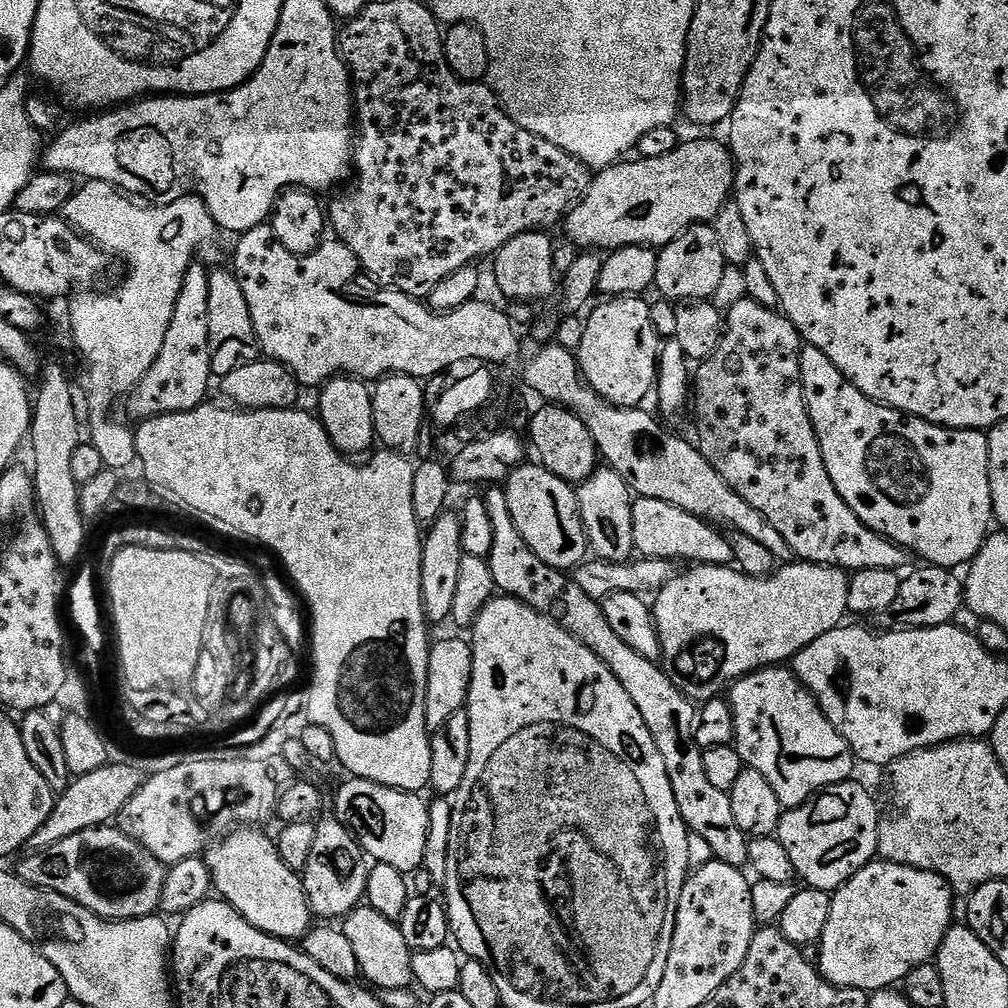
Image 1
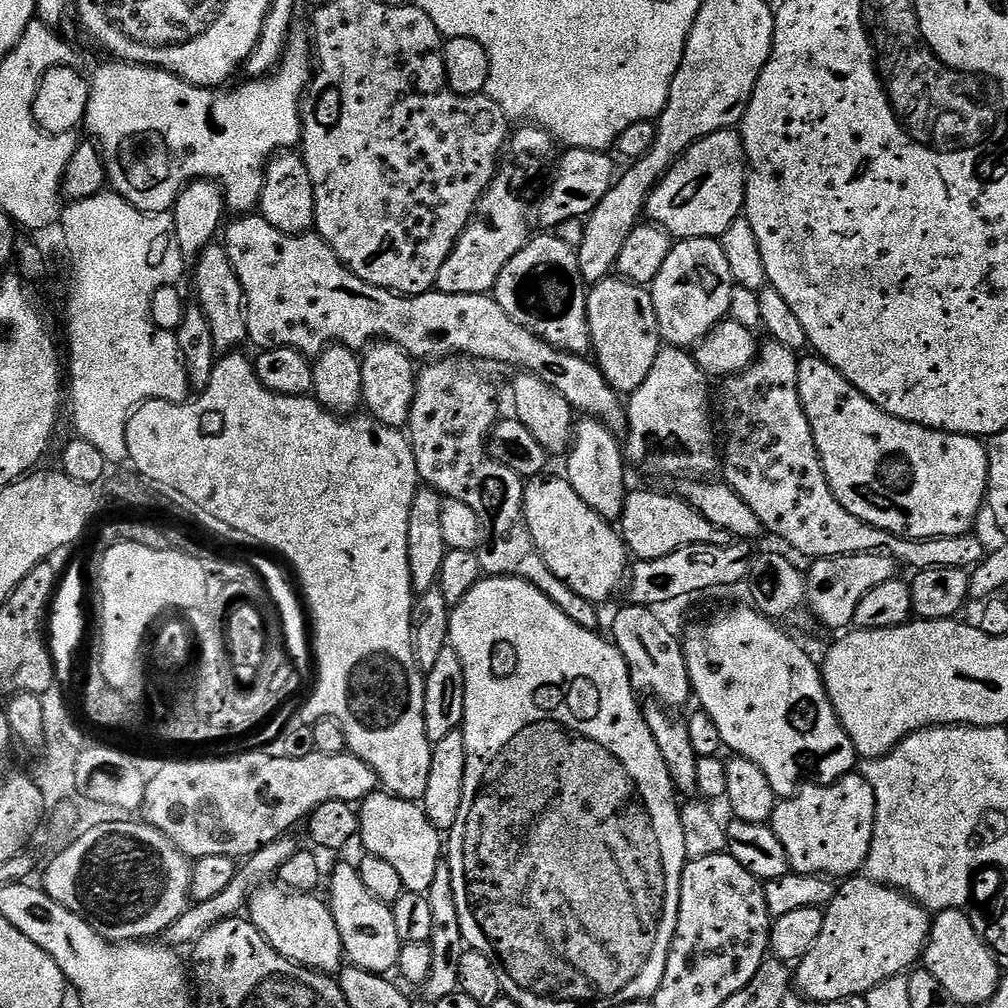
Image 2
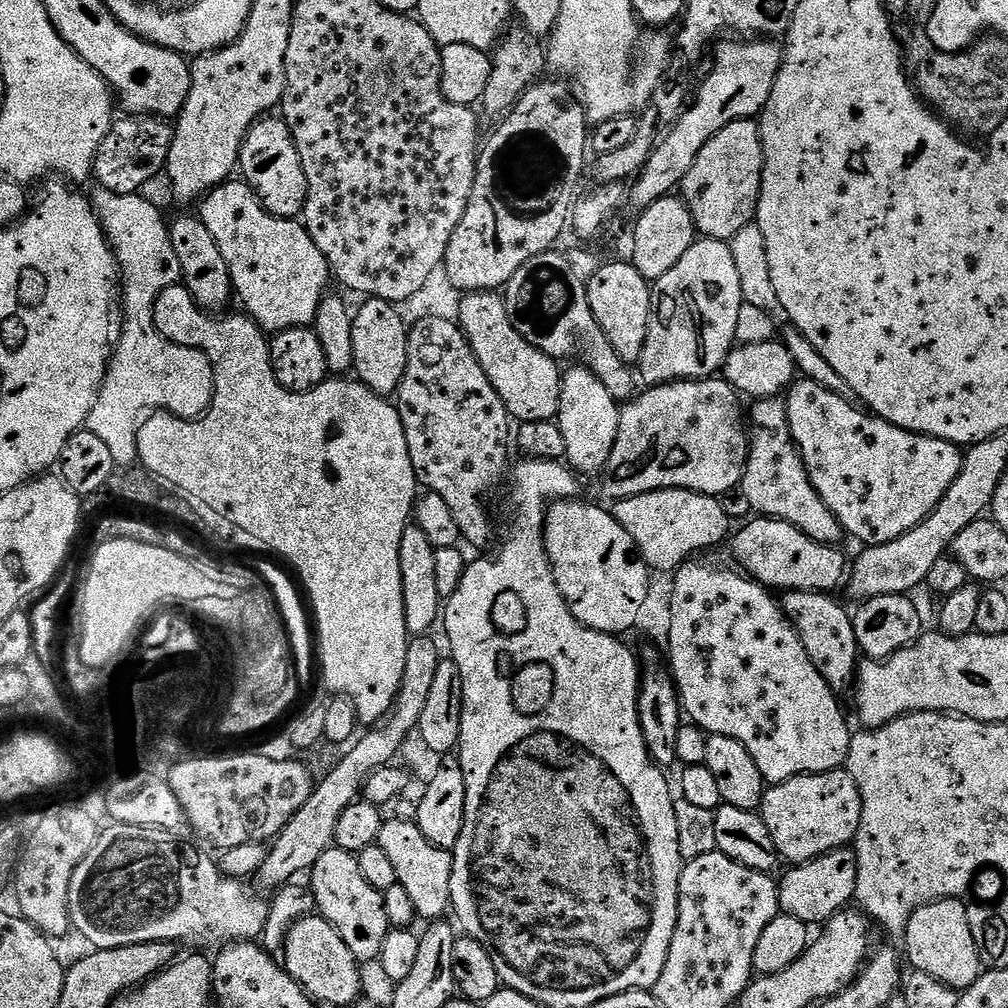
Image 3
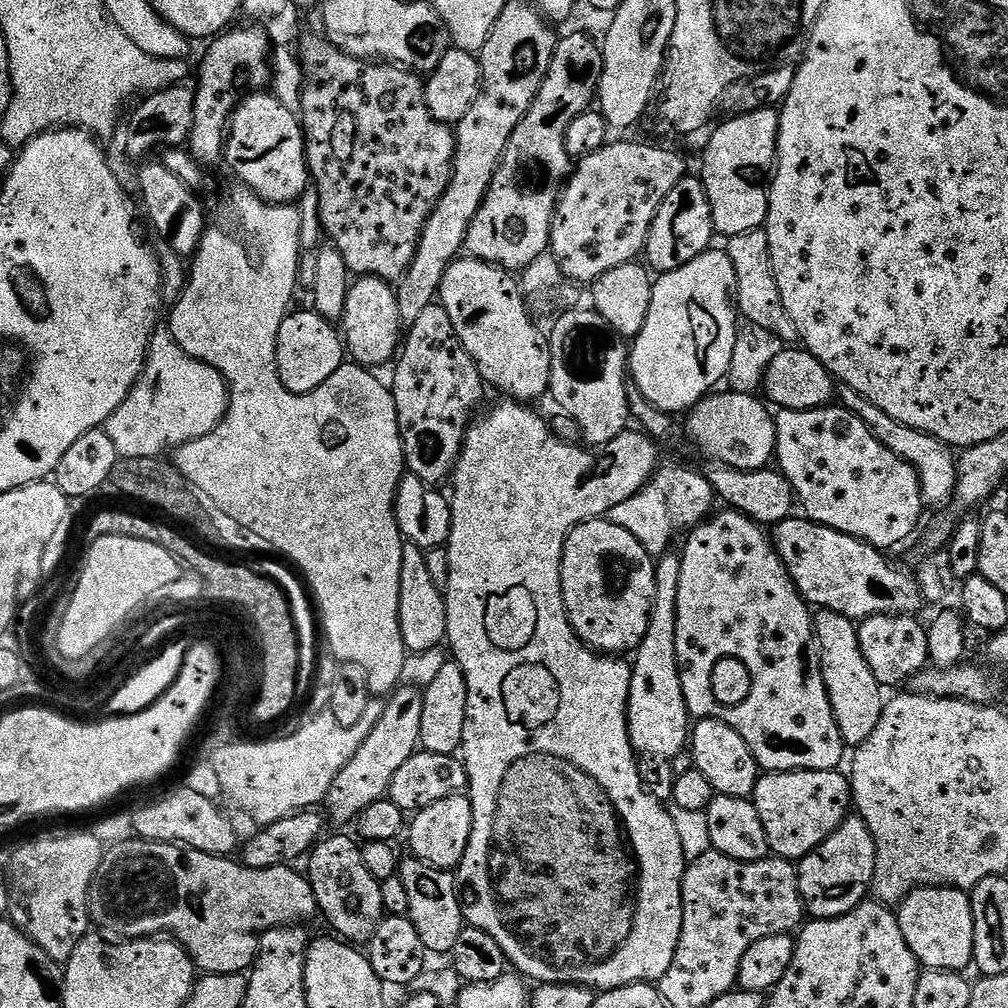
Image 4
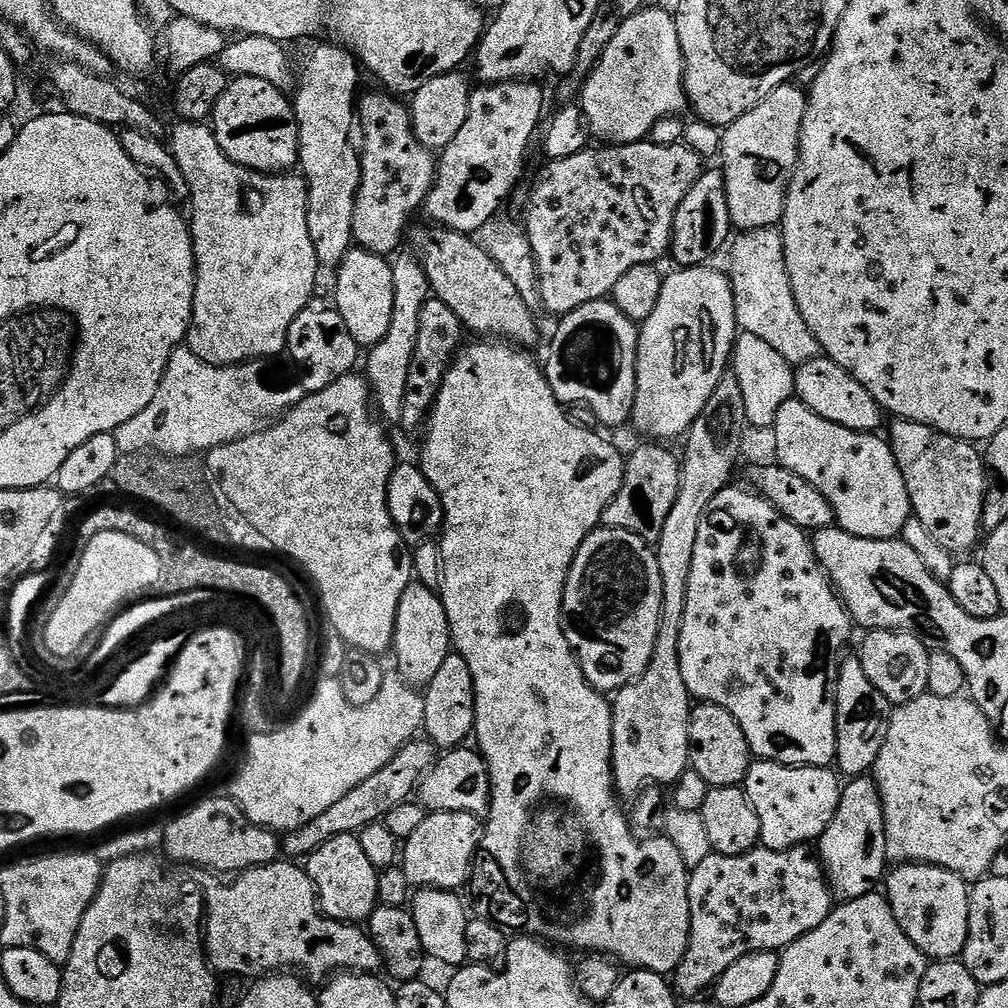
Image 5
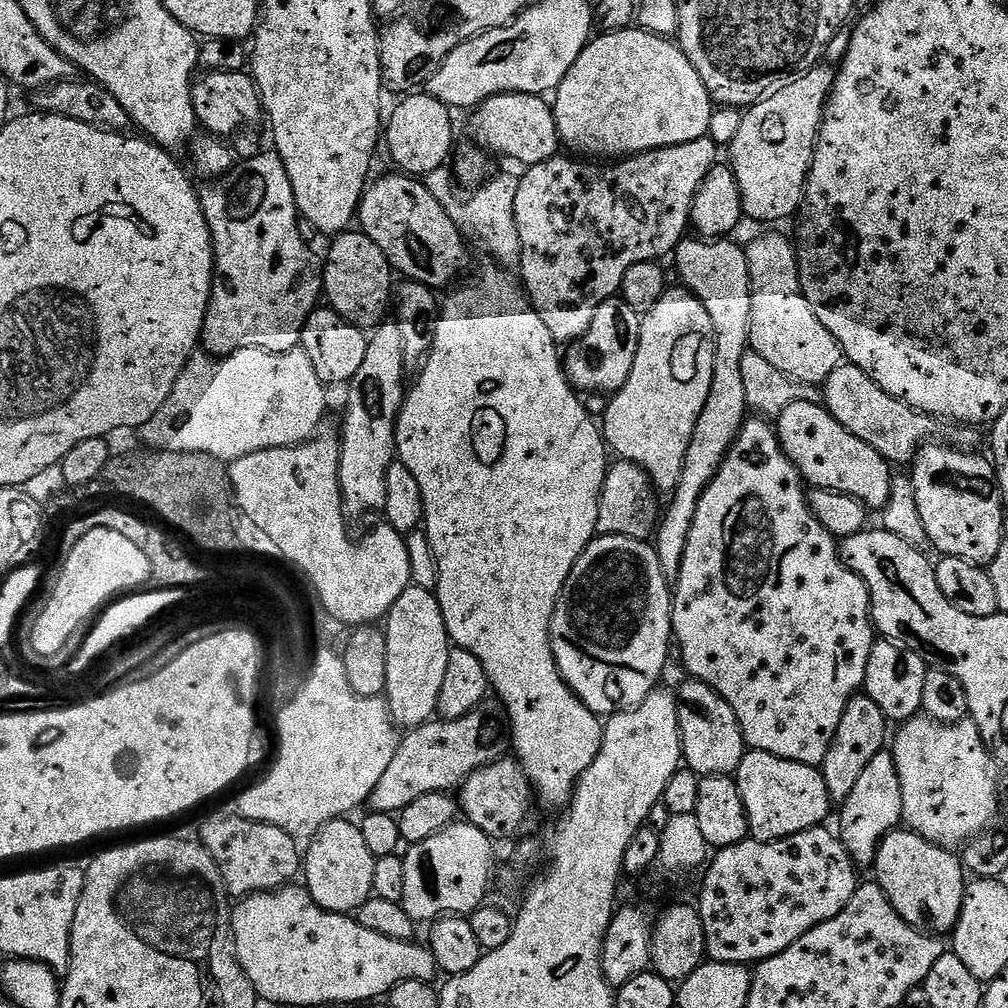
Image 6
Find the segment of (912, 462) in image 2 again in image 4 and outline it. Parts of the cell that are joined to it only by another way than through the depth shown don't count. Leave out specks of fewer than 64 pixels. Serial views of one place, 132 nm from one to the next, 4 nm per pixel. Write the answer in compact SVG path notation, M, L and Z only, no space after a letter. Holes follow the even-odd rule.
M825 406L814 410L780 410L776 417L775 463L792 484L795 499L804 507L803 515L827 528L850 534L881 550L900 544L920 524L926 505L920 493L920 479L898 454L886 450L871 430L847 408Z

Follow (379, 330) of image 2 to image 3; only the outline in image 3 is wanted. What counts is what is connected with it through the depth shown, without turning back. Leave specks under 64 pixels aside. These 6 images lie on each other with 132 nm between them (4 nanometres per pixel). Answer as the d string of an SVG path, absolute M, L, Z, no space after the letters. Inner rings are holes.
M240 178L212 189L199 201L198 215L226 258L235 299L244 303L243 311L265 334L302 328L315 321L318 306L329 291L330 273L322 250L314 246L314 238L299 219L270 214Z

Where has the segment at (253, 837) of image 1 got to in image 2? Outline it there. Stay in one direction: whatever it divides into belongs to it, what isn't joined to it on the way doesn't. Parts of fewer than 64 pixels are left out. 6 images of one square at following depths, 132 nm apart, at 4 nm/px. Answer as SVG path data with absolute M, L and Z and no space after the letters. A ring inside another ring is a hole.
M260 886L246 905L247 919L264 936L264 941L278 954L303 968L325 974L339 973L346 957L331 907L316 894L297 894L283 886Z

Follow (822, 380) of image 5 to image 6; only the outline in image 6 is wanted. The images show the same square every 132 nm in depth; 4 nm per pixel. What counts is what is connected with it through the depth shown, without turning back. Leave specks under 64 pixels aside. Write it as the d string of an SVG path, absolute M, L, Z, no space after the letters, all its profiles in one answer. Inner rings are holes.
M847 362L838 366L834 374L822 386L824 393L824 407L854 438L862 438L866 446L874 446L878 454L893 466L911 465L916 452L929 439L935 430L937 421L933 417L916 412L906 402L898 402L898 398L890 398L874 378L862 374L858 366Z

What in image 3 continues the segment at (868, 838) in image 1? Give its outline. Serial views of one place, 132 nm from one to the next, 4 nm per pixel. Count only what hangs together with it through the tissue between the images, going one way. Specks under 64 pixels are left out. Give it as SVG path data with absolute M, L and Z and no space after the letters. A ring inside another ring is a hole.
M837 770L795 776L783 780L781 784L771 785L765 791L758 811L781 857L798 865L824 856L827 852L849 847L858 834L862 808L862 798L854 778L847 770Z

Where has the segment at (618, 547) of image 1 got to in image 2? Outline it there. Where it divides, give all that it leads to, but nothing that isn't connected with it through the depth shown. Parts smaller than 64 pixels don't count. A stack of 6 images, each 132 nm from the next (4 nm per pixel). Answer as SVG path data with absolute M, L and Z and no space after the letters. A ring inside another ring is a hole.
M584 418L575 425L572 437L572 446L567 453L568 473L566 479L569 486L604 520L609 522L619 521L624 509L624 468L626 469L626 456L622 451L622 444L618 441L617 433L612 432L600 420Z

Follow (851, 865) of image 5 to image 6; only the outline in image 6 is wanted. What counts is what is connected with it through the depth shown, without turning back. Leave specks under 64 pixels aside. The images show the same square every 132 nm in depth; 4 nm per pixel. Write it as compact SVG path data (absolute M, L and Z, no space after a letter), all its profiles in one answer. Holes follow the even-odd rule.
M885 750L874 754L873 760L866 765L866 770L862 770L850 798L843 800L839 808L840 840L846 846L854 863L861 869L871 869L876 863L878 846L889 832L895 832L901 827L904 818L902 782L898 782L898 766L894 762L891 751Z

